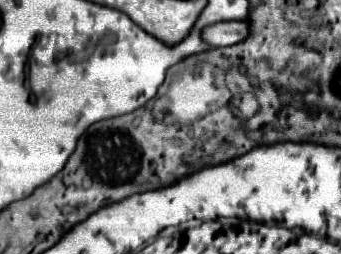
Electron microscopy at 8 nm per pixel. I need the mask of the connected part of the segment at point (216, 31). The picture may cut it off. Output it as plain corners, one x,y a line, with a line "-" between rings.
225,21
205,27
203,39
211,47
229,47
229,45
237,45
239,41
245,41
247,33
249,33
247,21

